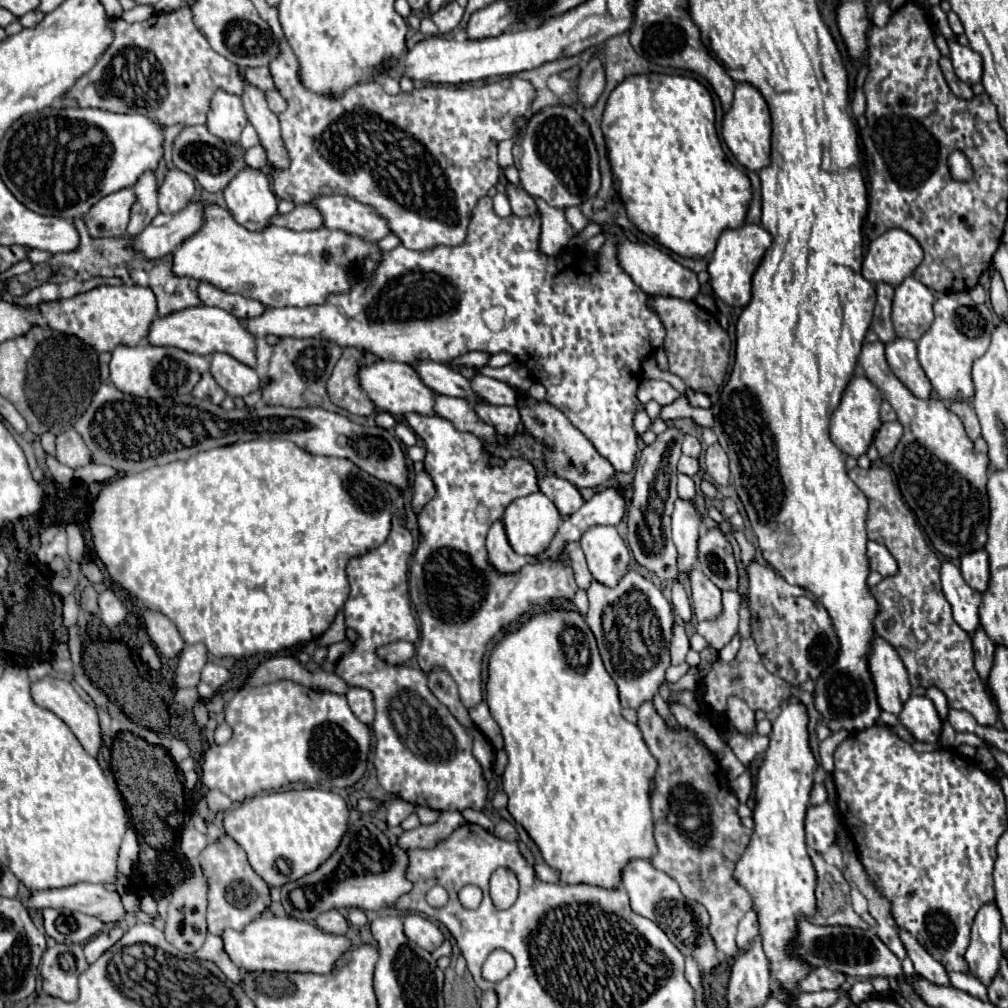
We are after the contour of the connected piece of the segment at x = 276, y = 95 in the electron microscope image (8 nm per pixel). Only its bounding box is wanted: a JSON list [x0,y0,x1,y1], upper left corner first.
[266,92,288,114]

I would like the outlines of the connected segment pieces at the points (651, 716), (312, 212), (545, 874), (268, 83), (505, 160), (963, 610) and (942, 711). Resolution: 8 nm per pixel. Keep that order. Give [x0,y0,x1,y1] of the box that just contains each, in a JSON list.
[[638,702,752,956],[272,204,324,232],[536,864,560,882],[246,68,276,90],[498,138,514,168],[940,560,982,634],[926,688,948,720]]

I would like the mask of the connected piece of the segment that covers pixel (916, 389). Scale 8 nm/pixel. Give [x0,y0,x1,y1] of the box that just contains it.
[884,338,932,398]

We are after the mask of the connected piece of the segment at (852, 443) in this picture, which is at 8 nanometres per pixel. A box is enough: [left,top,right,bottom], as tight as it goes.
[830,376,882,470]

